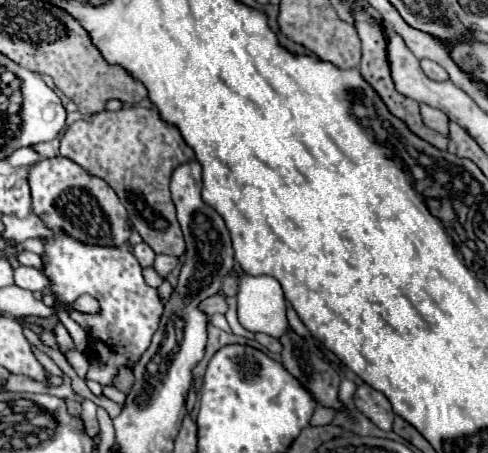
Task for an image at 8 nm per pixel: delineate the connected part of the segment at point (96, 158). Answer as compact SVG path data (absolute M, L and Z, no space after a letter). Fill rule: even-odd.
M130 106L120 108L116 112L104 110L94 114L90 120L78 120L66 128L64 136L60 138L60 156L80 164L88 174L100 176L110 186L114 180L122 188L114 192L128 210L134 230L156 254L160 254L156 256L154 268L162 278L166 278L172 272L172 268L178 266L178 258L186 250L168 184L176 166L194 160L194 150L186 146L178 128L164 122L154 108ZM116 124L118 130L114 134Z

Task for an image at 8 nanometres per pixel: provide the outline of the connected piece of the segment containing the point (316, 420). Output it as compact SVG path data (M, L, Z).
M318 408L318 410L316 410L316 414L314 414L314 418L312 418L312 424L314 424L314 426L324 426L324 424L330 424L330 422L334 420L336 412L338 412L338 410Z

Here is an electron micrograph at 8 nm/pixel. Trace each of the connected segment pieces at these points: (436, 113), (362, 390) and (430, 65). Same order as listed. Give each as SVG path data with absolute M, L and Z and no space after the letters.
M422 104L420 112L422 112L422 120L424 120L424 124L428 128L432 128L432 130L444 134L444 136L448 136L448 122L450 120L448 120L448 116L444 112L440 112L438 108L432 108L428 104Z
M362 384L362 386L358 386L358 390L356 390L354 404L356 404L356 408L358 408L364 416L368 416L378 428L382 428L382 430L392 430L394 410L392 410L388 398L386 398L382 392L374 390L374 388L368 386L368 384Z
M422 60L420 66L422 66L424 74L426 74L430 80L438 80L438 82L440 82L440 80L448 80L446 70L440 68L436 62L432 62L432 60Z

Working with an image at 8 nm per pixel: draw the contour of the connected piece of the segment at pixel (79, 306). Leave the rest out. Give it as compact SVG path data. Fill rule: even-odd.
M84 294L84 296L80 296L80 298L74 302L74 308L76 308L76 310L80 310L80 312L94 314L94 312L98 310L98 302L96 302L92 296Z

